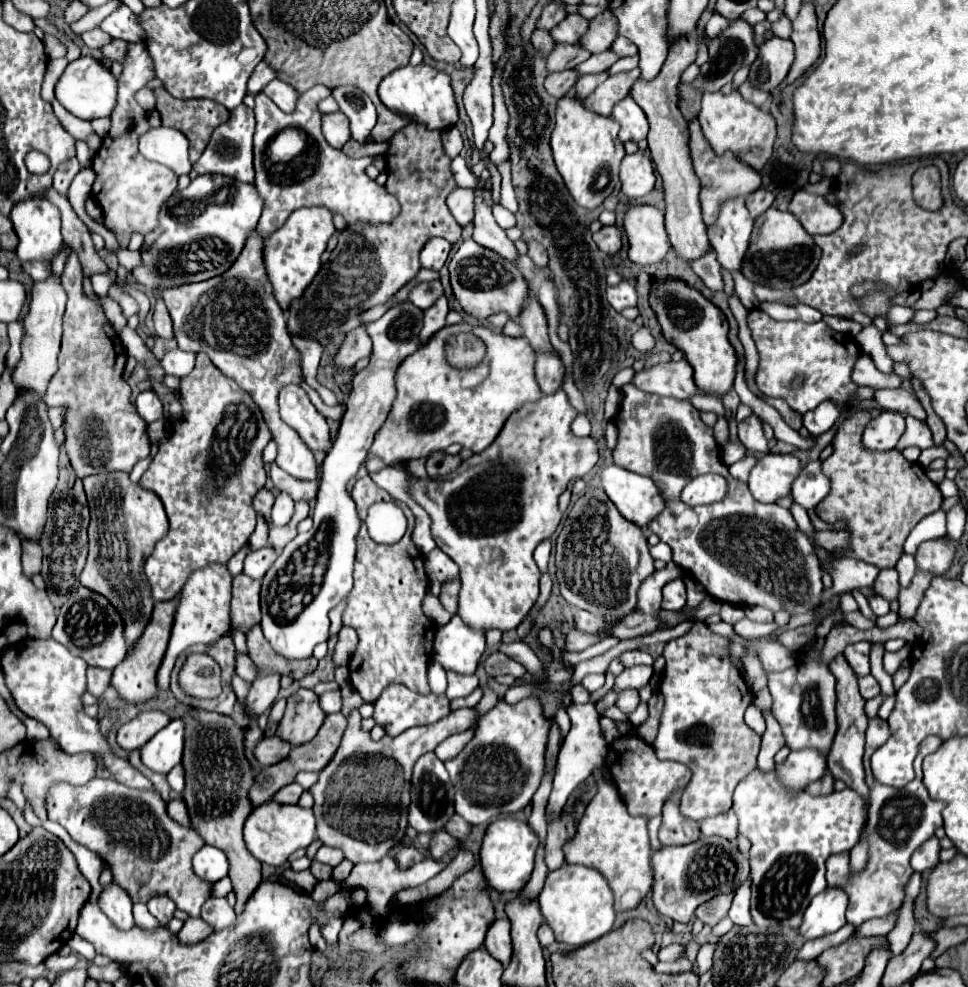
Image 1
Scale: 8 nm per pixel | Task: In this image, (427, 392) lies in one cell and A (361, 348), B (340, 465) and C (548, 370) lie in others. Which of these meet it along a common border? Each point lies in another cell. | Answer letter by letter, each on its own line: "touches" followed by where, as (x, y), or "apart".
A: apart
B: touches (395, 397)
C: touches (535, 375)

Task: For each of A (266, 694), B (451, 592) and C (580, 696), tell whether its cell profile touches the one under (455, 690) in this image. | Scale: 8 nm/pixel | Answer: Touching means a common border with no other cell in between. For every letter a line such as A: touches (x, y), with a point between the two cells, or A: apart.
A: apart
B: apart
C: apart

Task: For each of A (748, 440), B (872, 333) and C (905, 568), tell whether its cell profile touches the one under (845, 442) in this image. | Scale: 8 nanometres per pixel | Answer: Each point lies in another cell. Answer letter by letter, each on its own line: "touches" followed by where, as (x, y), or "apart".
A: apart
B: apart
C: touches (898, 560)

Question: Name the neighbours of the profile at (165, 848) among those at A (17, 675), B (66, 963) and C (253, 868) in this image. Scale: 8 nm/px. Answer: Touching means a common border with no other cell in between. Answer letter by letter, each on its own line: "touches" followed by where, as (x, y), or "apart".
A: touches (128, 785)
B: apart
C: touches (198, 834)

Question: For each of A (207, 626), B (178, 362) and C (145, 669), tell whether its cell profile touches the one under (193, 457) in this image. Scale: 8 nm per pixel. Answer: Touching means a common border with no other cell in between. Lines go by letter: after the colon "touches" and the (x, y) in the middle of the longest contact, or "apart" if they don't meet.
A: touches (198, 569)
B: touches (193, 367)
C: touches (164, 600)

